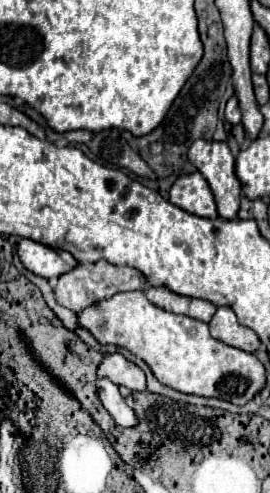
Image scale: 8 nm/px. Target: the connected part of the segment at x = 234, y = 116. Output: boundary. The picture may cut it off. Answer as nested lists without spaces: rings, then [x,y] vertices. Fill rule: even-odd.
[[[231,96],[229,102],[227,102],[225,120],[227,120],[229,124],[239,124],[239,122],[241,122],[241,110],[239,110],[239,102],[237,102],[235,96]]]

